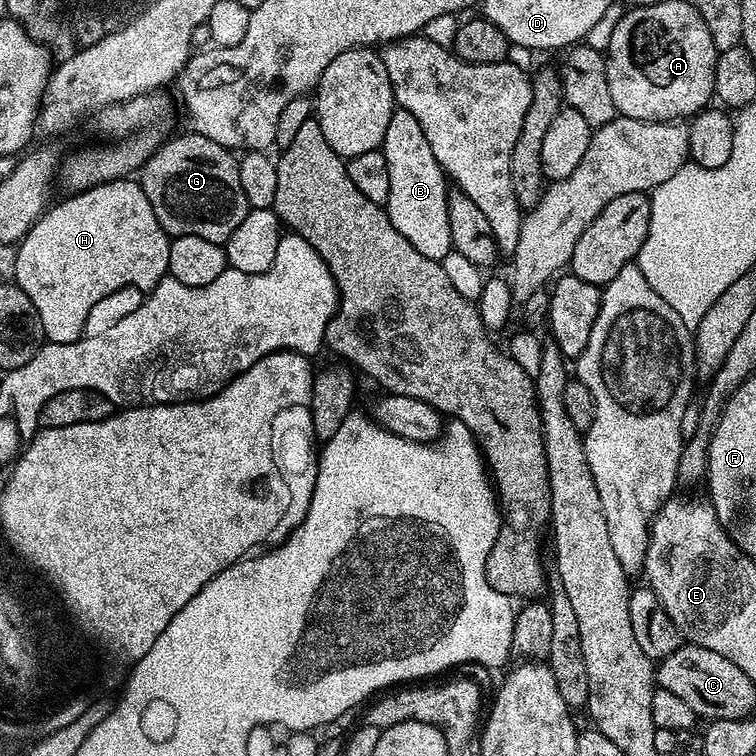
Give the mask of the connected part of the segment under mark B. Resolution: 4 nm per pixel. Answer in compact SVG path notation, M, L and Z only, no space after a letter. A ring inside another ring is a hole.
M397 107L390 118L390 126L386 126L386 138L382 145L386 158L386 166L390 166L390 198L386 211L394 230L414 246L421 254L431 260L444 261L446 254L453 251L450 234L450 214L448 213L448 193L450 180L444 174L438 158L434 158L434 150L430 150L430 142L426 142L426 134L422 134L422 126L418 126L418 118L406 109Z

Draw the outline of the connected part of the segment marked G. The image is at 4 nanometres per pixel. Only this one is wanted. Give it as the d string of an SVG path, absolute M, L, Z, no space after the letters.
M191 130L185 132L185 136L176 136L157 147L152 157L139 169L139 186L154 210L154 218L158 218L169 237L197 236L206 238L206 242L223 244L230 234L234 234L234 230L238 230L249 210L248 199L242 190L242 178L238 178L240 165L237 157L218 142Z

